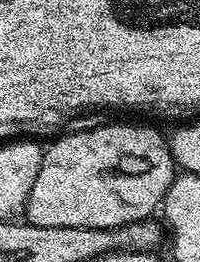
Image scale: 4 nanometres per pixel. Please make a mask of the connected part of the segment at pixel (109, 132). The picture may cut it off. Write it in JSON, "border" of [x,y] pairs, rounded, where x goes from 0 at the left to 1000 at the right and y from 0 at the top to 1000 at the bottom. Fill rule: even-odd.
{"border":[[[490,477],[475,492],[410,492],[395,508],[350,508],[335,523],[310,523],[295,538],[270,538],[245,557],[225,557],[200,653],[160,698],[160,729],[130,763],[120,828],[135,847],[180,866],[480,866],[485,874],[575,874],[605,859],[635,859],[665,844],[725,844],[755,824],[750,813],[795,794],[815,752],[830,748],[840,714],[870,695],[880,672],[880,634],[870,595],[850,588],[850,561],[835,527],[810,523],[790,492],[765,492],[750,477]]]}

